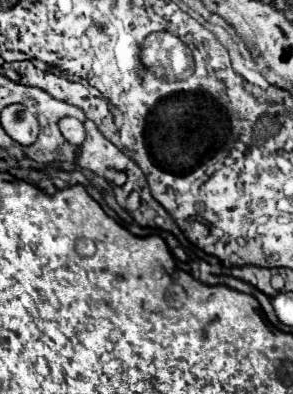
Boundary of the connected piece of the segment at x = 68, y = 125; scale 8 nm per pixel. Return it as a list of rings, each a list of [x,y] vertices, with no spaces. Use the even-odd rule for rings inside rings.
[[[63,117],[59,121],[59,131],[63,133],[63,137],[71,143],[71,145],[81,145],[83,137],[85,137],[85,129],[83,123],[73,119],[73,117]]]

